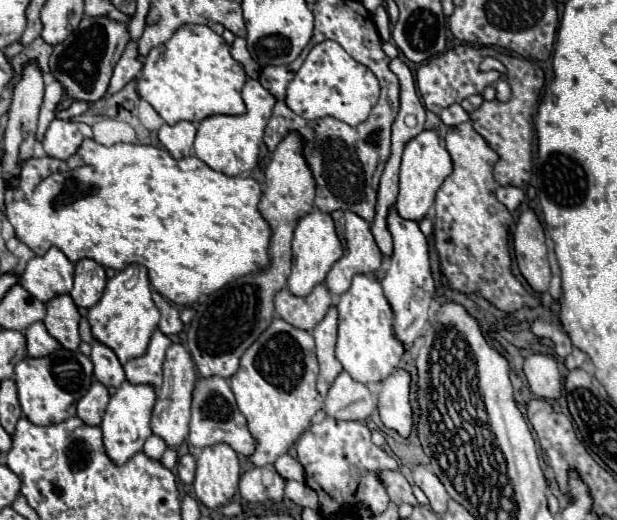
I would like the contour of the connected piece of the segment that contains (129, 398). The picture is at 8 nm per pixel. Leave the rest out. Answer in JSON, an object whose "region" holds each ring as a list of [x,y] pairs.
{"region":[[[123,381],[117,391],[113,393],[103,421],[101,421],[101,431],[103,431],[103,443],[105,443],[105,451],[107,455],[117,463],[125,463],[127,459],[131,459],[135,453],[143,451],[143,443],[147,441],[147,437],[151,437],[151,409],[155,405],[157,397],[155,397],[155,389],[151,385],[135,385],[129,381]]]}

